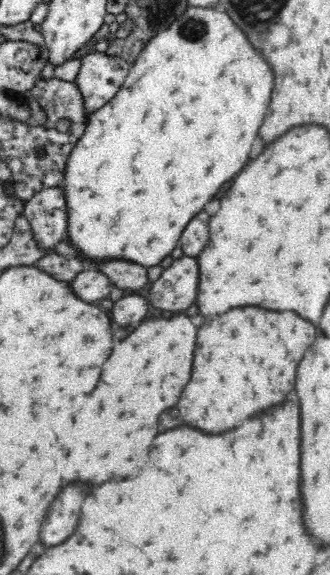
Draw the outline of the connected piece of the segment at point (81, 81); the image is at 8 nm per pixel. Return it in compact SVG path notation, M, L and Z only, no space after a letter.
M105 52L85 54L80 63L82 65L74 83L83 94L85 110L91 115L115 97L123 86L131 66L127 61L110 57Z

